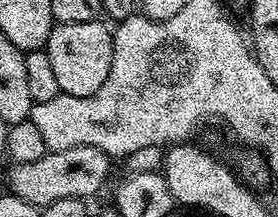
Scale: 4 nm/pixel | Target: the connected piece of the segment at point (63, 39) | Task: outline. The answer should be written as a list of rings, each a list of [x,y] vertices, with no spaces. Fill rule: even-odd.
[[[104,19],[91,22],[71,22],[70,24],[54,23],[43,51],[47,54],[47,58],[51,58],[53,73],[64,95],[90,96],[95,94],[95,90],[99,90],[99,86],[103,86],[103,82],[107,82],[107,74],[111,74],[113,28]]]

